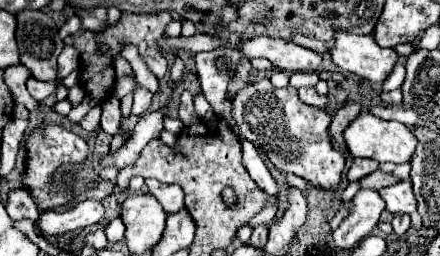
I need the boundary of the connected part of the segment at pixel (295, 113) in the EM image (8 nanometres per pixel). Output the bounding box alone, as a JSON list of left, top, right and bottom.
[232,81,346,191]

